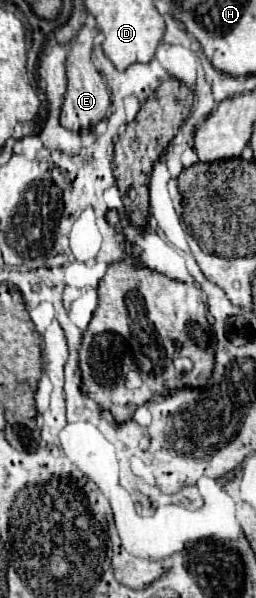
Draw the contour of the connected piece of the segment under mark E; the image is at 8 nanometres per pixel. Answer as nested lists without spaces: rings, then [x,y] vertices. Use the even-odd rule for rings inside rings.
[[[84,24],[76,36],[76,40],[72,42],[72,50],[68,54],[66,60],[66,72],[68,72],[68,90],[64,96],[64,104],[62,104],[62,112],[60,112],[60,122],[64,128],[68,130],[84,130],[84,128],[92,128],[96,126],[108,112],[110,108],[110,94],[108,88],[100,76],[100,72],[94,68],[92,64],[92,44],[94,38],[98,34],[98,28],[92,24]]]

